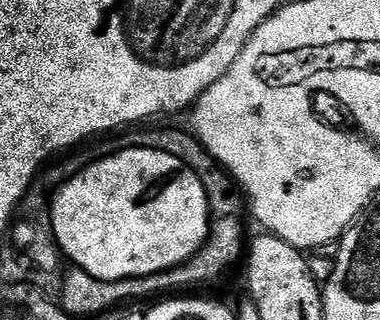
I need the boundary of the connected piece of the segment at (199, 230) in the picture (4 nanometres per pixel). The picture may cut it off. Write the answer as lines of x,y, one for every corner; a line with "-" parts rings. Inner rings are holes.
141,147
123,149
113,156
103,157
102,160
91,162
78,176
72,176
72,178
60,185
56,189
55,195
51,200
51,231
53,239
56,240
57,247
61,249
66,257
73,256
73,264
78,269
97,279
135,279
140,276
167,272
172,270
172,268
180,268
181,265
190,263
204,249
207,241
210,239
209,222
211,223
211,215
203,182
197,177
195,170
189,169
182,160
159,150

